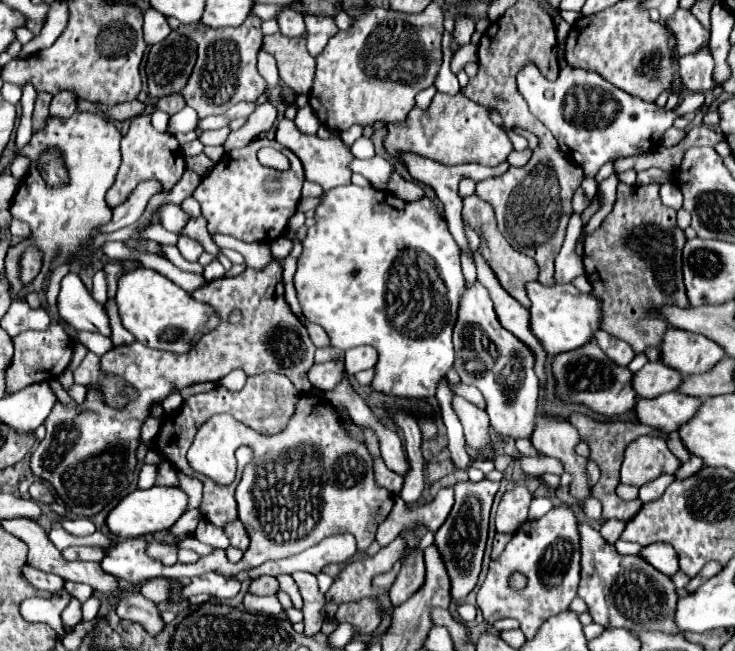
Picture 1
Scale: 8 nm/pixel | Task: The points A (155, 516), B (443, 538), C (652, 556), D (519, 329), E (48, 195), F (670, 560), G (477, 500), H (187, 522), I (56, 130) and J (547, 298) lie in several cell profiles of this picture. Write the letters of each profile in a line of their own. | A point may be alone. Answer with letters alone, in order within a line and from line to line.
A
B G
C F
D
E I
H
J

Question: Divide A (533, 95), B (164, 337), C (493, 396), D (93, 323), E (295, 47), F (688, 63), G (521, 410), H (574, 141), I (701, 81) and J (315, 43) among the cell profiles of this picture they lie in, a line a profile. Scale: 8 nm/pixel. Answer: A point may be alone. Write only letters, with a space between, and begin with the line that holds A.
A H
B
C G
D
E
F I
J

